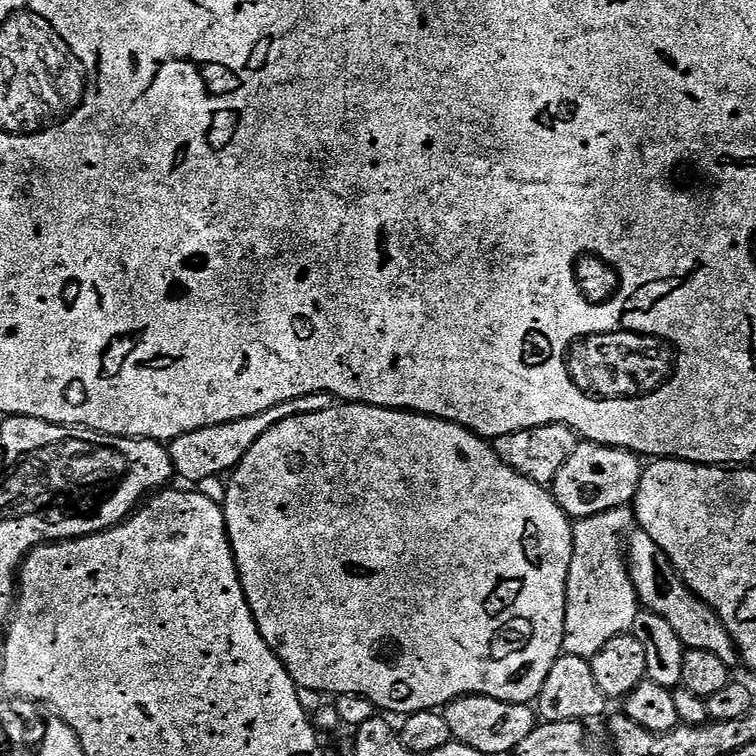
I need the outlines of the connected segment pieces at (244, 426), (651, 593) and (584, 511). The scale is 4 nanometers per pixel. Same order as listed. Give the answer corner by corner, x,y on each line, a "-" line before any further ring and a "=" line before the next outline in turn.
316,393
302,398
292,399
281,406
271,407
262,414
252,415
250,418
239,419
236,423
219,424
217,427
204,427
202,430
184,432
178,438
169,441
168,453
175,475
190,482
200,482
222,472
227,473
240,463
250,446
254,444
268,429
272,429
278,422
286,418
301,416
306,413
317,413
326,410
336,403
335,397
328,393
=
636,530
627,537
626,565
637,601
647,611
658,614
658,618
666,618
666,622
670,622
670,630
678,634
685,649
706,650
714,654
714,658
722,658
722,662
729,666
735,665
734,662
737,663
736,645
716,616
715,610
706,602
699,600
684,585
684,579
676,573
676,568
666,558
664,551
646,533
=
580,442
577,443
574,454
570,454
566,462
562,462
562,468
552,479
550,491
556,505
573,521
577,521
602,514
606,510
631,505
640,485
641,471
642,460
637,453
605,444

